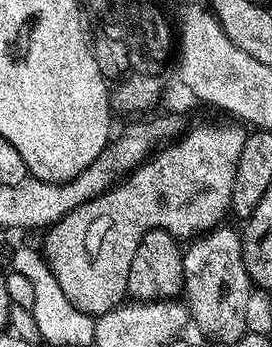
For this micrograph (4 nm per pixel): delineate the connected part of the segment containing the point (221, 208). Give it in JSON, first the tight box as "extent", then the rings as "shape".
{"extent":[43,121,247,316],"shape":[[[225,121],[229,122],[201,122],[190,130],[188,127],[176,140],[162,145],[146,158],[113,189],[83,203],[66,218],[48,227],[43,257],[67,298],[85,314],[100,316],[126,301],[131,256],[135,256],[135,248],[139,248],[139,240],[143,240],[147,232],[165,230],[172,238],[192,240],[209,230],[216,230],[226,221],[225,213],[230,213],[231,192],[235,188],[235,168],[239,168],[239,152],[243,152],[247,130],[236,121]]]}

